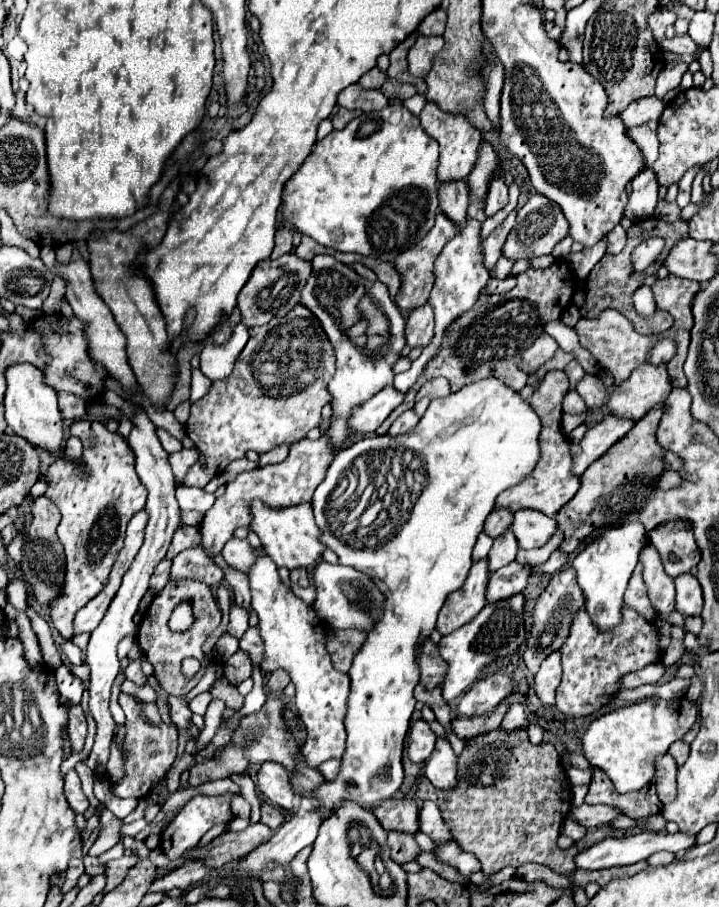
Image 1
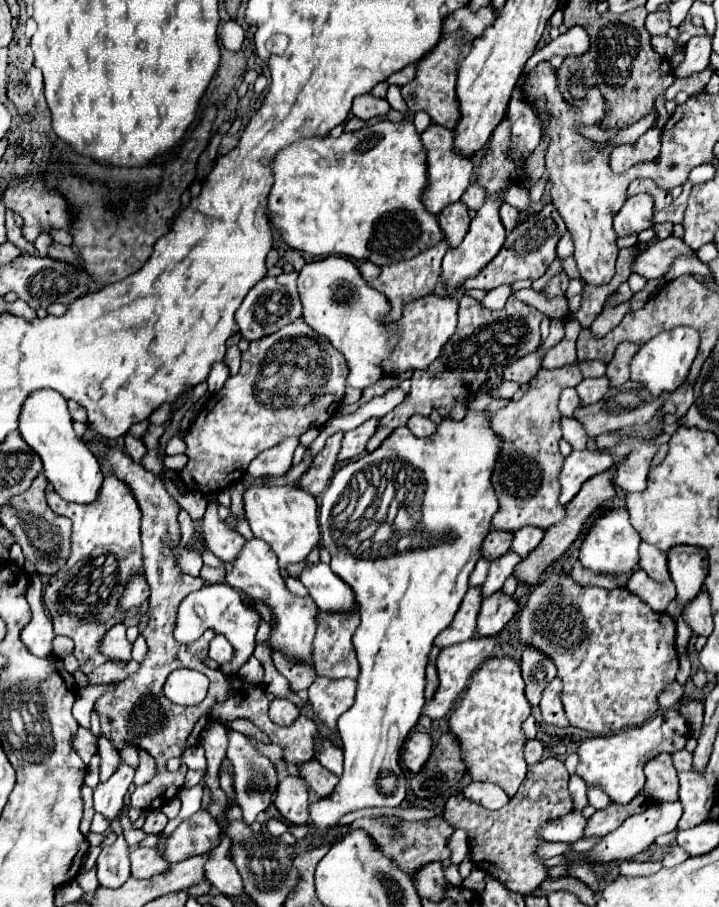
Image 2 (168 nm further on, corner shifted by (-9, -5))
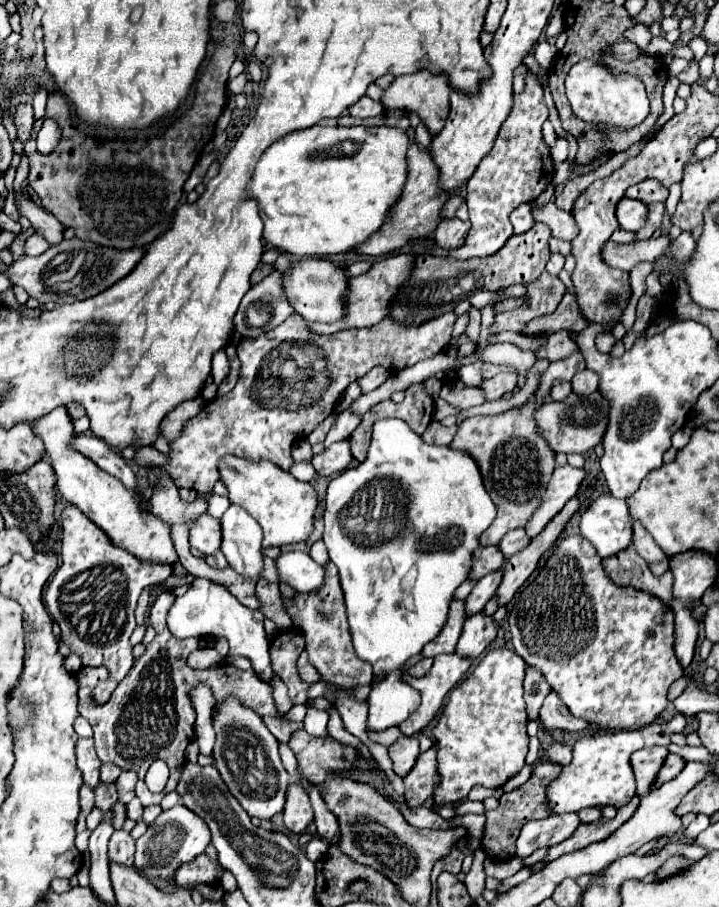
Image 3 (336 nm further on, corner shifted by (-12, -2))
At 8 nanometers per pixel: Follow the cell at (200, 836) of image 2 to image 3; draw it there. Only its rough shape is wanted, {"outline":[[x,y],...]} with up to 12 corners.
{"outline":[[186,806],[162,812],[136,840],[134,864],[172,878],[204,854],[208,824]]}

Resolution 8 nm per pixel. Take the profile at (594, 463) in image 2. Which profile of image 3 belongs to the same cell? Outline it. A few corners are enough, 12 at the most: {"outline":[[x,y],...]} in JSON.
{"outline":[[558,466],[526,532],[530,538],[574,498],[586,478],[582,468]]}

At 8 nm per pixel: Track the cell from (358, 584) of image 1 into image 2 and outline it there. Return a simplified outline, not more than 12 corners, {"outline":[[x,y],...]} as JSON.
{"outline":[[325,563],[297,579],[319,611],[353,611],[351,587]]}

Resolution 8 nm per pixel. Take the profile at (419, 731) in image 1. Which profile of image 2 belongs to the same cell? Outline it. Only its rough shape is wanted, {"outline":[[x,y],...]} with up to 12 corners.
{"outline":[[413,731],[403,743],[401,761],[417,773],[429,759],[433,741]]}

